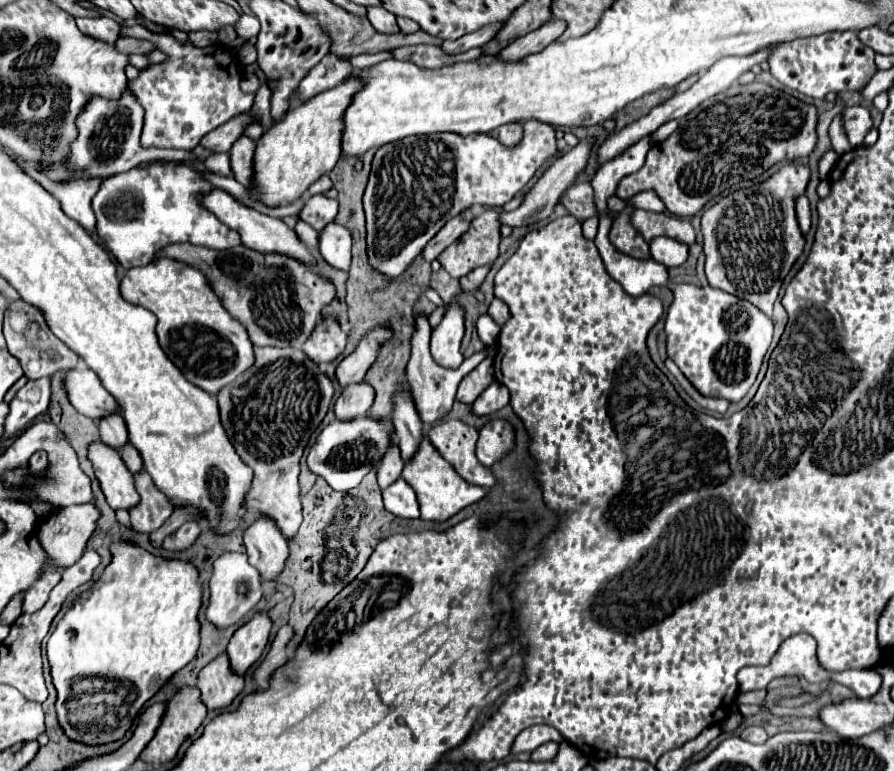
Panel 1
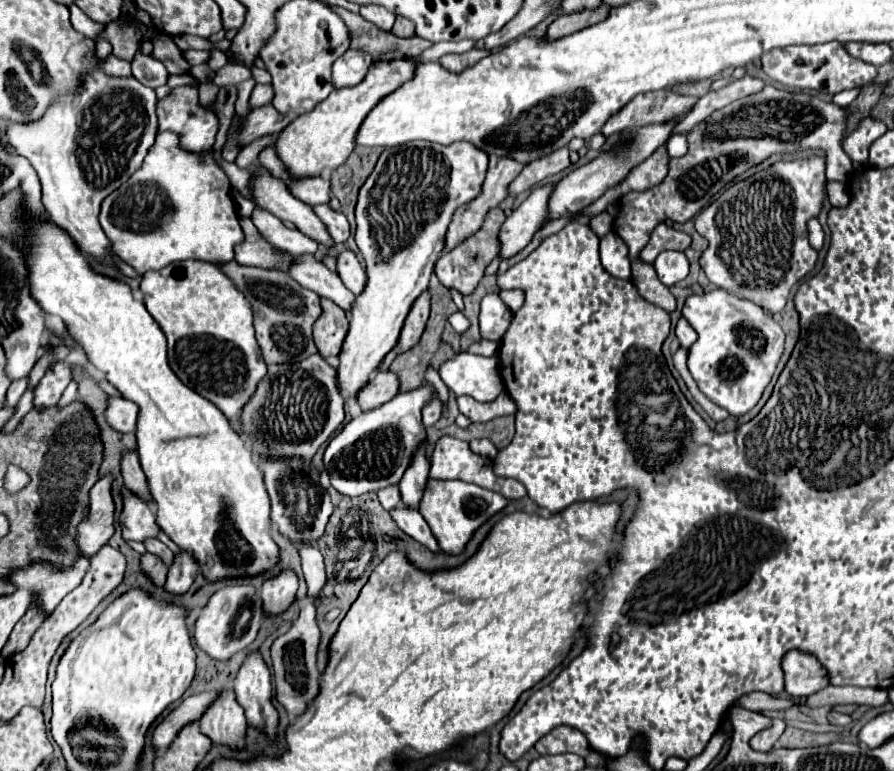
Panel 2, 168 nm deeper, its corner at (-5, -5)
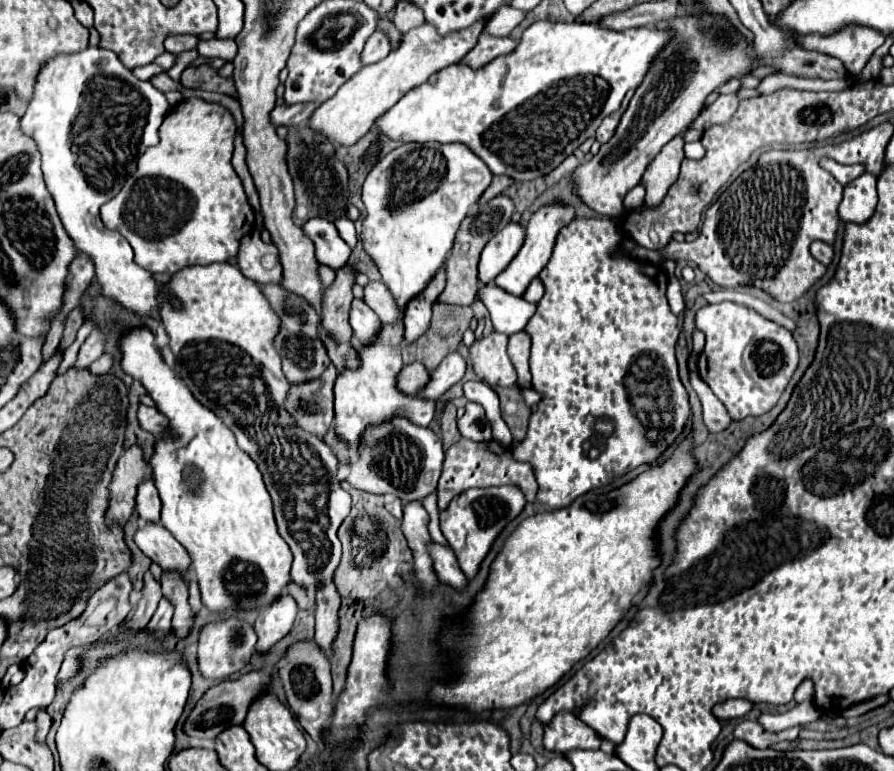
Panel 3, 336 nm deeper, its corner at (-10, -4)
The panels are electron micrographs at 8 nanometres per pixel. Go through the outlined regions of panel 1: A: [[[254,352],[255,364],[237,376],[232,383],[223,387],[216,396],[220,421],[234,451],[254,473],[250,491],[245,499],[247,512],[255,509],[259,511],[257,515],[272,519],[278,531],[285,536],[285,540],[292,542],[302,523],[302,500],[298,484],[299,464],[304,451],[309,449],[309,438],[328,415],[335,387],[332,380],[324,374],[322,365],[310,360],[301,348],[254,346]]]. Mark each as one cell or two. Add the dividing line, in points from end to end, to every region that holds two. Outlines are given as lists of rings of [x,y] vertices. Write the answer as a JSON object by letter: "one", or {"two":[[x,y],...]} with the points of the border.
{"A":"one"}

